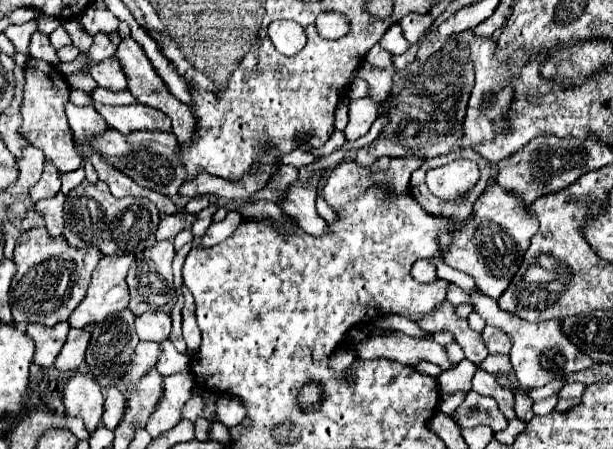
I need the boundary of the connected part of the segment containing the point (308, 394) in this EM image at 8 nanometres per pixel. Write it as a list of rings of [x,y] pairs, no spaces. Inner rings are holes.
[[[319,381],[305,383],[301,387],[301,391],[297,393],[297,397],[299,397],[297,403],[299,403],[299,407],[303,407],[303,411],[315,411],[321,405],[321,401],[325,399],[325,395],[319,387]]]

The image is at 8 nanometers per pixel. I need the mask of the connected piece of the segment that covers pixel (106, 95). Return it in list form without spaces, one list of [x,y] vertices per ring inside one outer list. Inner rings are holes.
[[[97,87],[93,91],[93,101],[105,103],[105,105],[131,105],[135,103],[135,97],[129,95],[129,91],[107,91]]]

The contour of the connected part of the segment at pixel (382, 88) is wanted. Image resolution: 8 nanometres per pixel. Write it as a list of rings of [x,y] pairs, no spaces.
[[[364,62],[359,66],[355,77],[360,77],[368,84],[369,97],[373,97],[377,103],[383,101],[383,97],[387,97],[393,85],[393,75],[395,74],[394,68],[378,69],[370,67],[370,64]]]

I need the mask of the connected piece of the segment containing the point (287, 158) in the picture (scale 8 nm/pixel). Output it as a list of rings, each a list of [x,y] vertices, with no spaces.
[[[295,149],[295,151],[291,151],[291,153],[283,155],[283,157],[279,157],[279,163],[295,165],[295,167],[299,169],[301,165],[309,165],[309,163],[313,163],[313,155],[307,153],[307,151],[299,151],[299,149]]]

